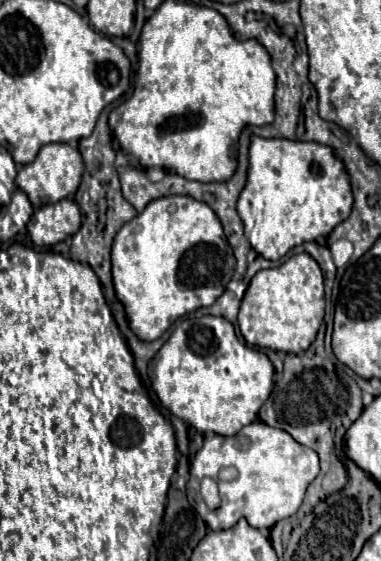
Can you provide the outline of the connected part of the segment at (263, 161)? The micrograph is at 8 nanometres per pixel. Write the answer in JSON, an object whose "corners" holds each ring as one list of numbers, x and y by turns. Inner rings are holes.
{"corners":[[251,136,247,182,237,200,245,238,257,254,279,260,293,246,327,236,351,214,351,178,335,150,317,142]]}

